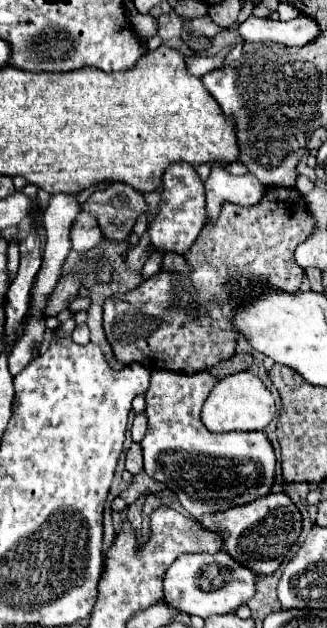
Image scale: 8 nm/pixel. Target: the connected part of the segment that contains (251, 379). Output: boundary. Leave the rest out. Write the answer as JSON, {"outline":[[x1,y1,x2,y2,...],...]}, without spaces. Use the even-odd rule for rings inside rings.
{"outline":[[241,371,229,377,223,377,215,389,209,393,201,417,209,431,229,433,229,431,263,431,275,417,275,399,263,381,251,371]]}

